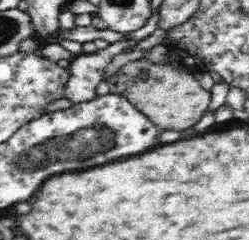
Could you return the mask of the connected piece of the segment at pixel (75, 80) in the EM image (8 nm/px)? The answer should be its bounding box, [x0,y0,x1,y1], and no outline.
[66,40,139,103]

